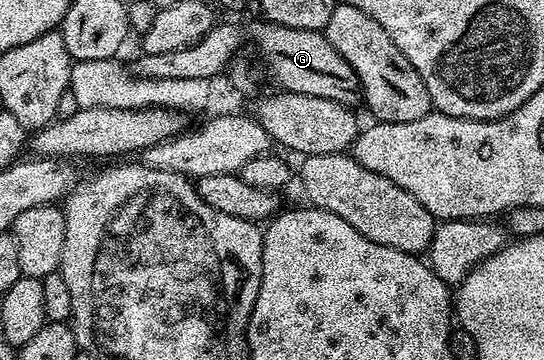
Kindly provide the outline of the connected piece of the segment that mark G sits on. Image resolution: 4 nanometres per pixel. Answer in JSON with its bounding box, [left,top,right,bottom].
[249,23,361,106]

